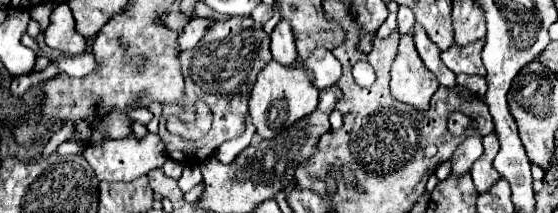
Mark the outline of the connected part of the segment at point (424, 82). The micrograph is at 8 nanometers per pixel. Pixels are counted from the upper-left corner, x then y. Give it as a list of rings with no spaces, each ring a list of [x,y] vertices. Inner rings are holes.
[[[403,34],[391,66],[391,96],[417,110],[427,110],[437,86],[439,82],[427,72],[427,68],[423,68],[423,62],[415,52],[413,36]]]

